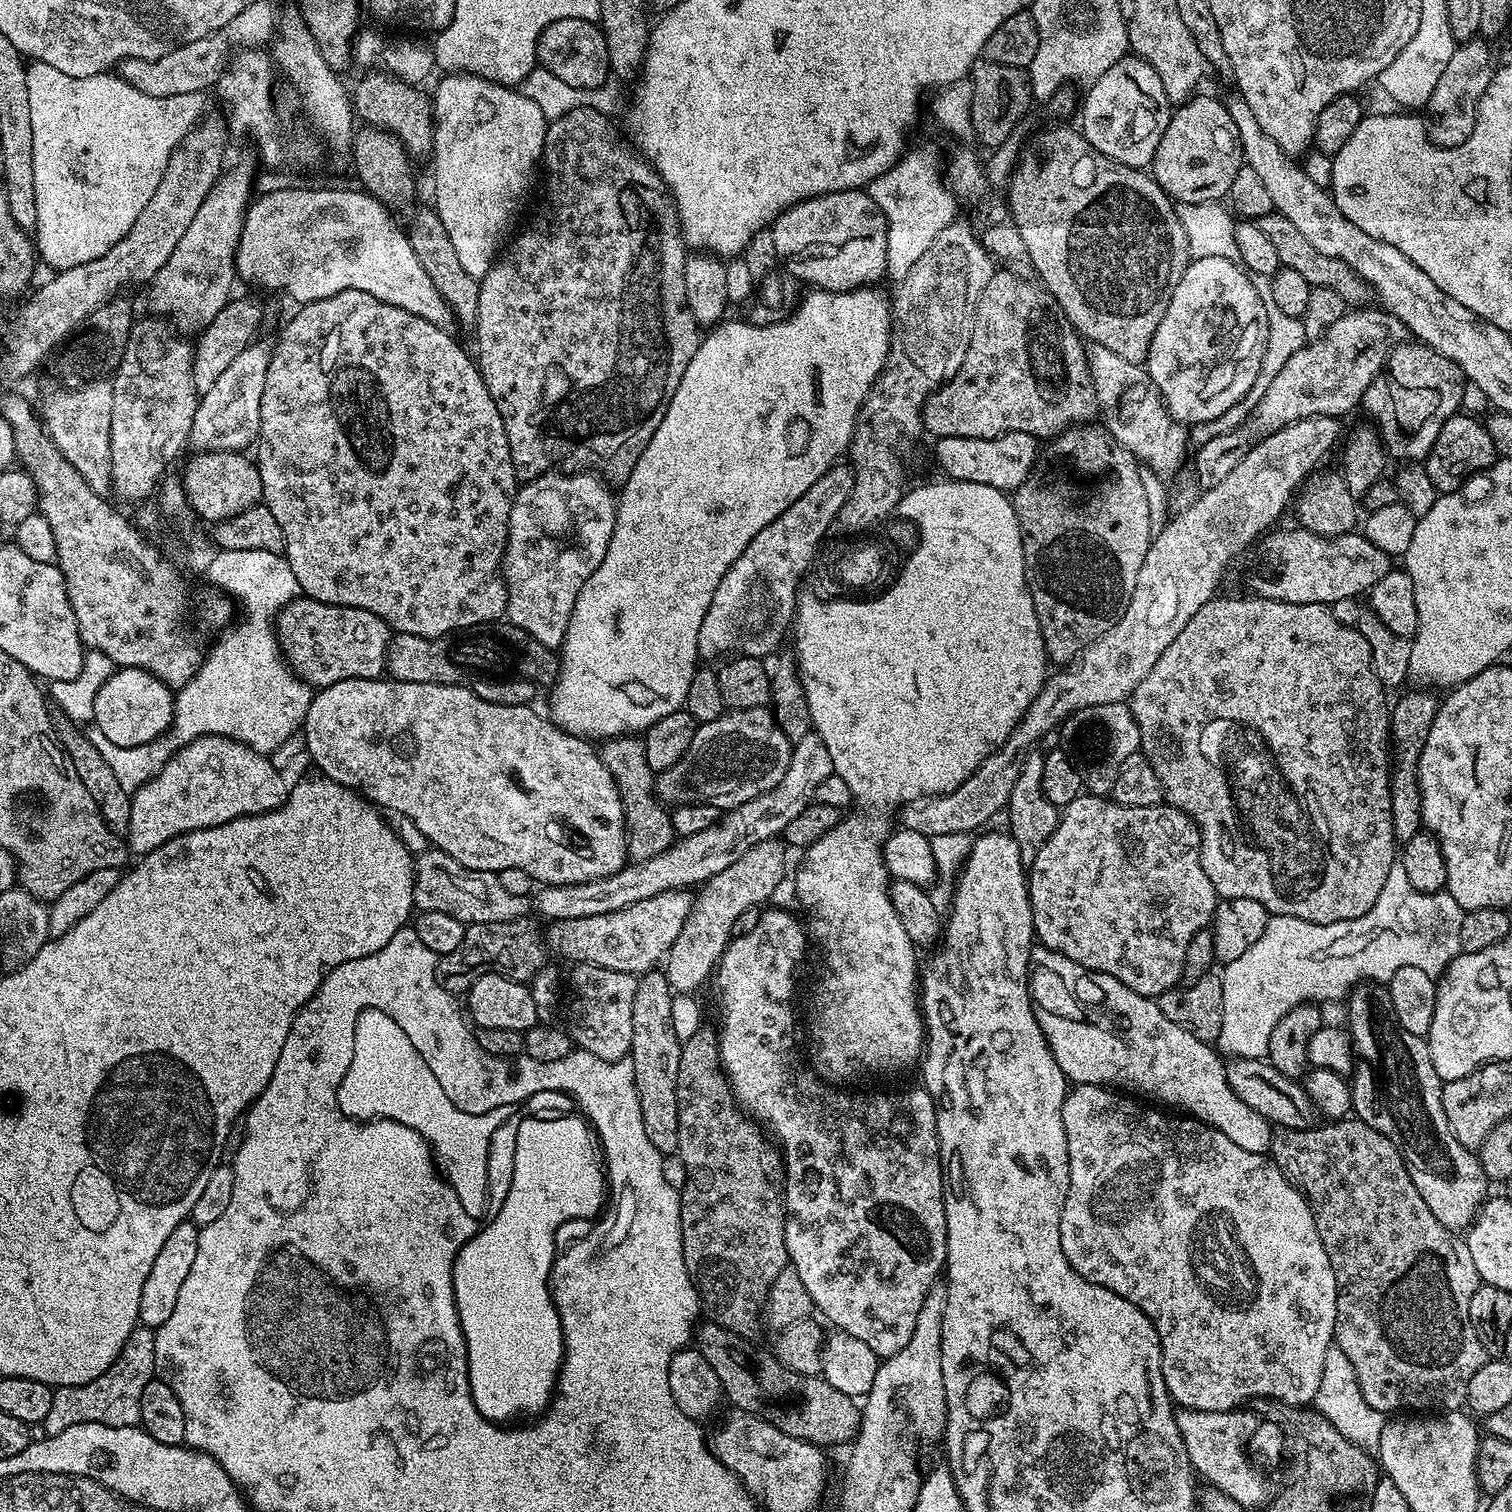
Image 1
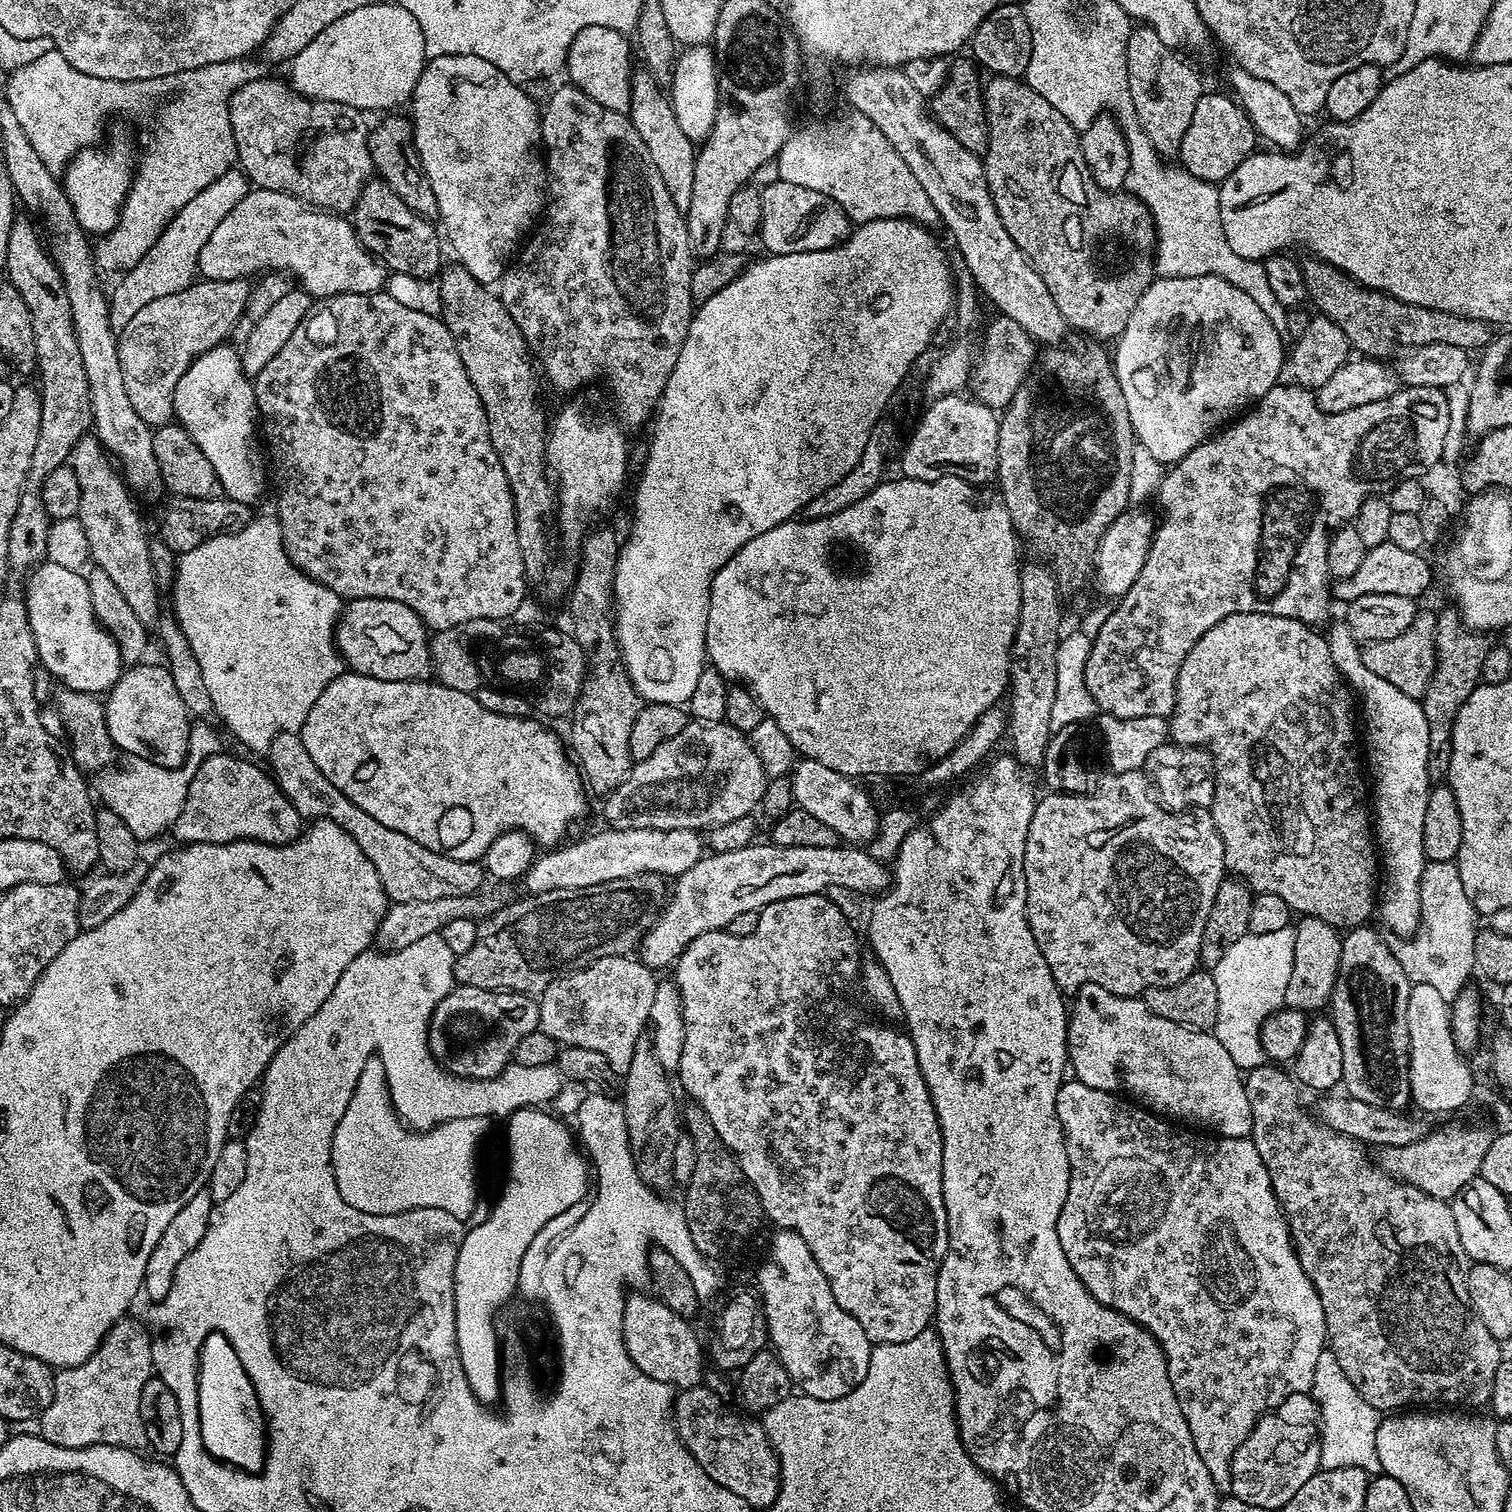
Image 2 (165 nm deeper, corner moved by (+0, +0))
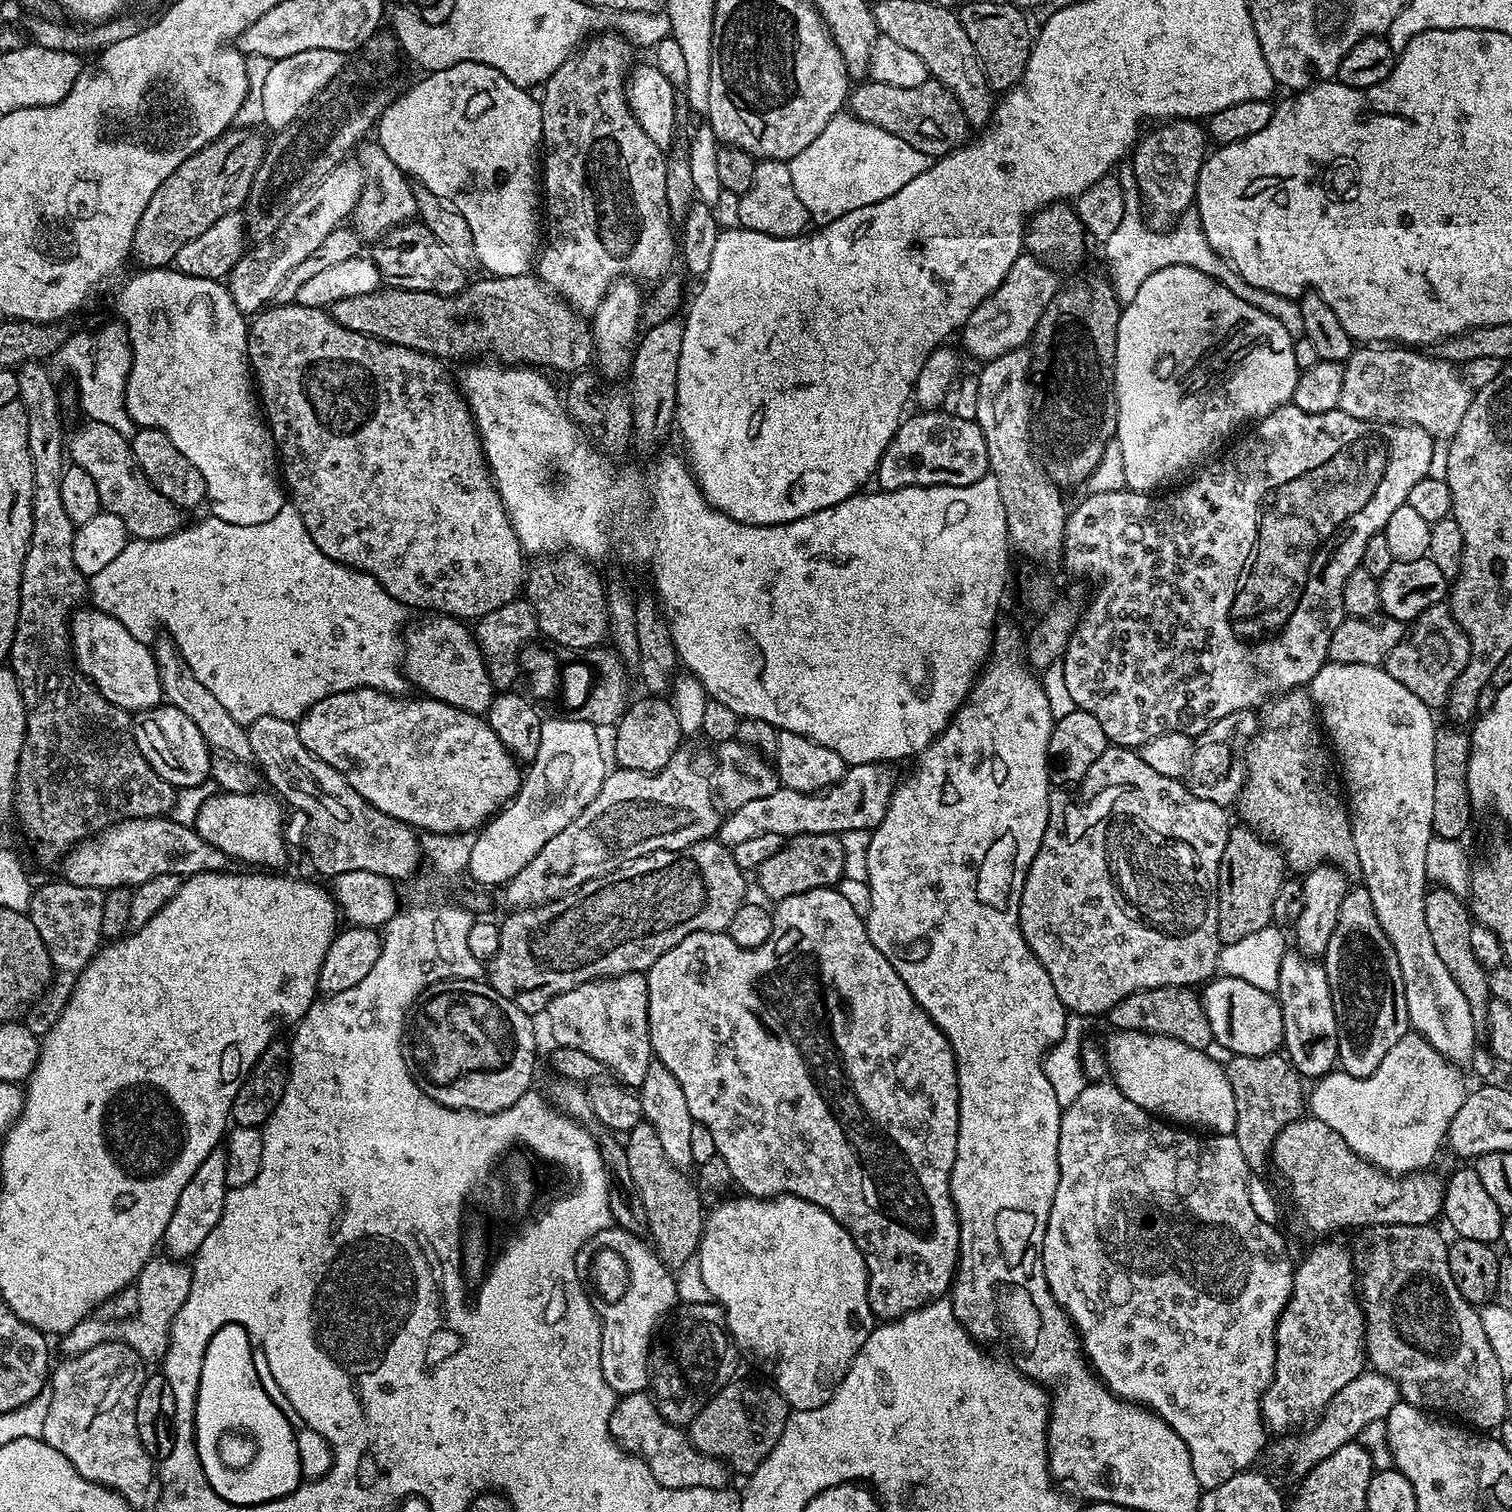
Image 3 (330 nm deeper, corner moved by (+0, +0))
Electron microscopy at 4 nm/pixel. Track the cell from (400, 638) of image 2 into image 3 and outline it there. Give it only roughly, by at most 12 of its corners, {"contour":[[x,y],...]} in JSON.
{"contour":[[425,616],[402,671],[425,697],[487,713],[494,685],[473,629]]}

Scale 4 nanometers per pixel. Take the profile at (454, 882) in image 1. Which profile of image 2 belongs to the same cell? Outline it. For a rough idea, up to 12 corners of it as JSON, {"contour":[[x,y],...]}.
{"contour":[[297,733],[266,749],[301,818],[334,822],[374,862],[391,903],[470,896],[477,861],[382,826],[314,766]]}

